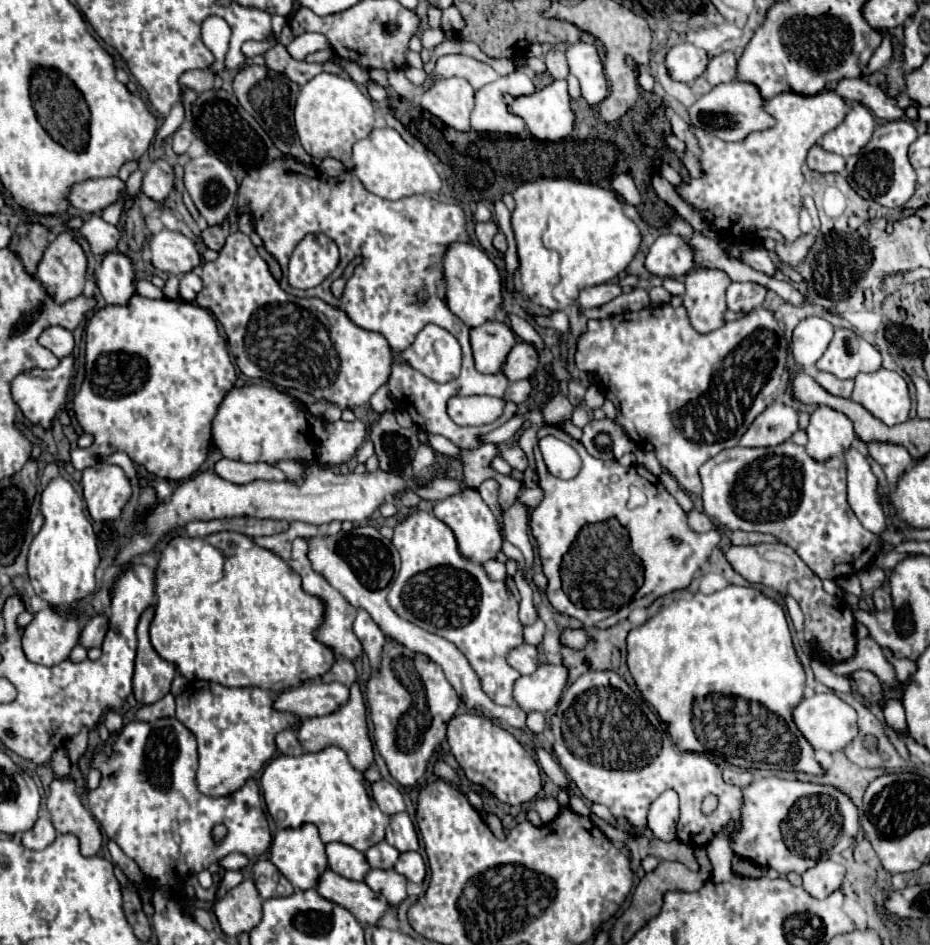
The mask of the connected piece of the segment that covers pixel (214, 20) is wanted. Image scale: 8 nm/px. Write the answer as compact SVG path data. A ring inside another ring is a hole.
M209 16L201 26L201 36L203 36L205 46L215 56L215 62L209 69L214 73L225 70L225 54L227 54L227 46L229 46L229 38L231 38L229 24L219 16Z

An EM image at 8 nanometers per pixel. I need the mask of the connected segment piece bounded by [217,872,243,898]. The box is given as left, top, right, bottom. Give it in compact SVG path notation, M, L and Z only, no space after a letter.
M225 872L223 880L221 880L221 886L219 886L219 890L217 890L217 898L223 898L223 896L225 896L231 888L235 888L241 880L243 880L241 872Z

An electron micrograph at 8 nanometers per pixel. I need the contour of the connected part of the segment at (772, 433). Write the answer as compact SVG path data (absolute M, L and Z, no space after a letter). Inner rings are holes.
M781 402L767 406L751 424L751 428L739 440L739 446L767 448L789 440L799 430L797 412Z

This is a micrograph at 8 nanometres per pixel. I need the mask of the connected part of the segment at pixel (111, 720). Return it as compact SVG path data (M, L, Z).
M109 710L109 712L105 714L105 726L107 726L107 730L109 730L111 734L119 732L119 730L123 728L123 720L121 720L121 714L119 714L119 712L115 712L115 710Z

